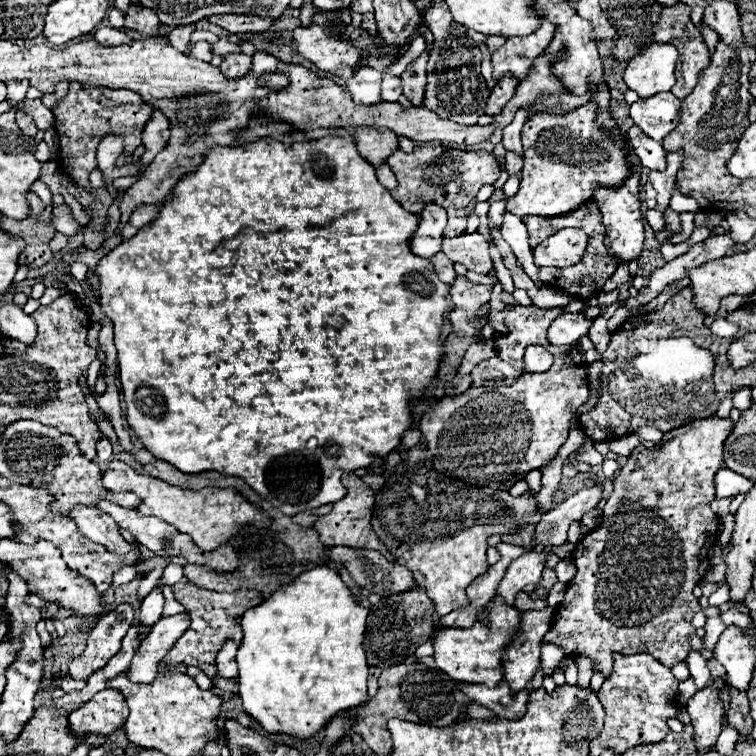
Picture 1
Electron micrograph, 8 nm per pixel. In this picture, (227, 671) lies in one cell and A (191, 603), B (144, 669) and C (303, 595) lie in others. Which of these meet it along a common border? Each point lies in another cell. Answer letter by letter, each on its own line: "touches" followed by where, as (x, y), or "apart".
A: touches (219, 649)
B: apart
C: touches (236, 663)

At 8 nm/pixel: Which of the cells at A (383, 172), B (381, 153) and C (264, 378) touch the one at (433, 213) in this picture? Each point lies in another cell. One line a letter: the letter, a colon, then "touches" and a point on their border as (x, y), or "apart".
A: apart
B: apart
C: touches (411, 237)

